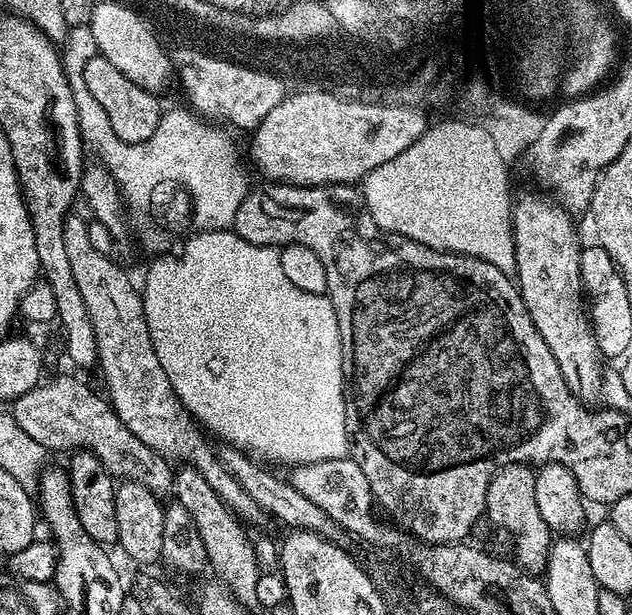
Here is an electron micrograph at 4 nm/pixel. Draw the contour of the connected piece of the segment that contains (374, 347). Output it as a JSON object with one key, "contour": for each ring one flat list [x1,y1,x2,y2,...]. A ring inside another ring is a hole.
{"contour":[[279,182,276,184,265,184,262,190,257,188,250,189,249,195,243,200,243,204,237,213,237,221,235,223,236,233,241,235,243,240,247,240,256,246,271,246,274,248,284,248,289,245,305,245,311,248,312,252,318,254,319,259,323,262,327,272,327,284,329,289,327,297,329,303,335,308,335,316,339,324,339,332,341,333,341,347,343,348,343,368,345,369,345,384,347,393,345,396,345,426,349,429,349,440,351,443,351,456,359,464,359,468,363,468,363,473,367,476,367,484,371,484,371,492,373,493,376,505,380,507,384,513,401,529,406,530,420,542,429,542,433,546,443,544,451,544,452,542,465,542,468,539,468,534,472,532,473,525,477,521,482,521,485,512,485,497,487,496,487,484,491,484,493,474,499,472,499,468,503,468,507,464,515,464,523,462,526,464,544,464,546,462,558,462,563,464,569,462,569,452,567,452,567,438,573,436,577,440,581,440,581,432,585,434,585,430,591,426,591,418,589,418,590,407,584,402,580,402,577,397,571,392,571,388,567,388,567,384,563,380,563,372,559,372,559,364,555,364,555,356,551,356,551,348,547,348,547,344,543,340,543,336,539,336,539,332,535,328,535,324,529,315,529,309,525,307,525,302,521,299,521,291,517,289,516,281,510,275,504,274,494,264,484,262,483,259,473,258,471,255,453,254,447,251,433,250,430,247,425,247,421,243,417,243,413,239,405,238,403,235,385,233,373,223,372,216,365,208,356,210,353,206,361,206,363,202,362,191,356,185,350,184,347,186,290,186,287,182]]}

